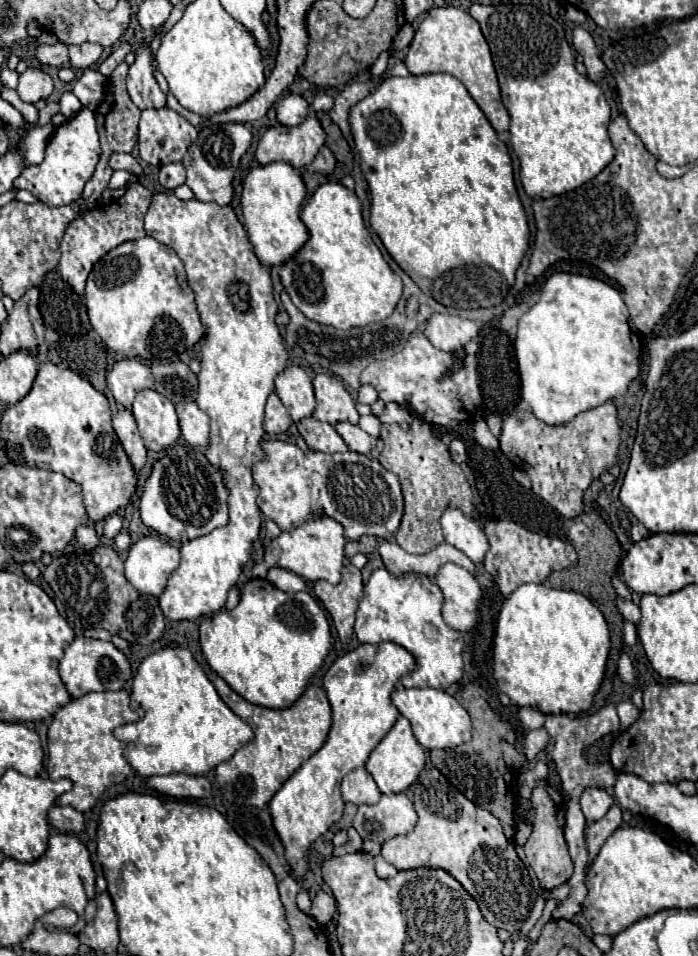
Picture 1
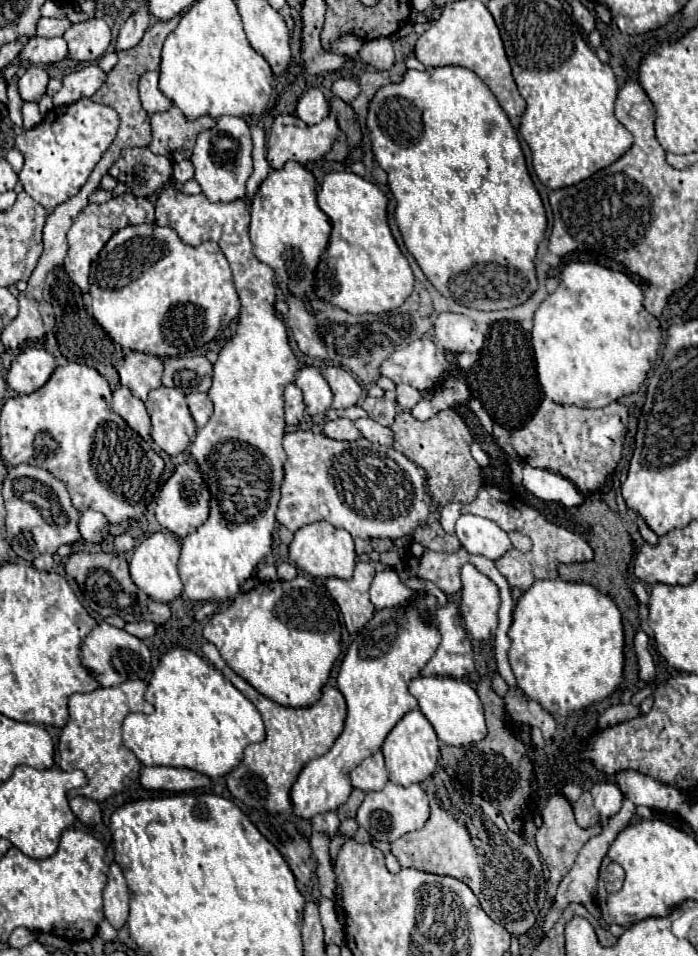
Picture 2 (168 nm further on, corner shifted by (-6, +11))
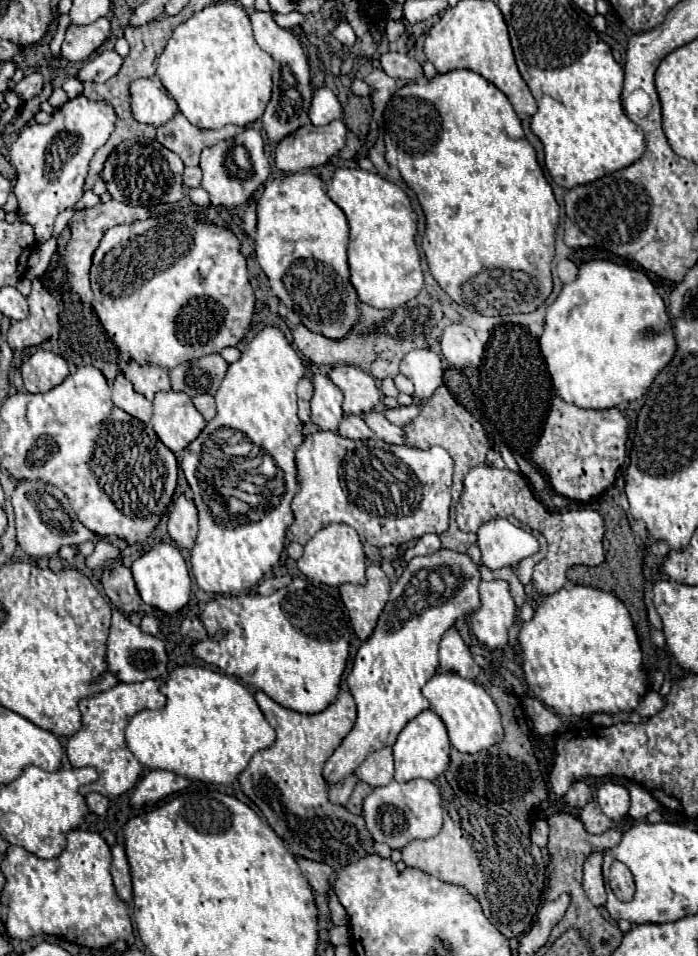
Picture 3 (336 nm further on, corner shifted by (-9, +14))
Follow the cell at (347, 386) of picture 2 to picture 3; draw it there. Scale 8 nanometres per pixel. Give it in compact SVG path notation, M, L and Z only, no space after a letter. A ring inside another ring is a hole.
M333 366L329 378L345 396L345 414L367 414L381 402L381 392L375 384L375 378L355 366Z

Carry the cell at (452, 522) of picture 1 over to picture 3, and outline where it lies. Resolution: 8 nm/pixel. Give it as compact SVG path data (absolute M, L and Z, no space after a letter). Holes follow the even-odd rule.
M505 518L483 524L477 536L481 562L491 570L517 568L523 558L529 558L539 550L539 542L533 534L513 526Z

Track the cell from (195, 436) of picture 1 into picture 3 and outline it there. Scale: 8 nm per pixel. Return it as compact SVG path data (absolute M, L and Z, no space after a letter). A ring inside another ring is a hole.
M197 394L197 396L193 398L193 404L195 404L195 408L205 416L207 422L217 414L217 410L215 410L215 400L213 400L211 394Z

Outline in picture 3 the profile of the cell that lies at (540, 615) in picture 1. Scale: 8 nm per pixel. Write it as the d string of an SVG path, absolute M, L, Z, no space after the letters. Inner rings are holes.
M565 586L559 592L545 596L535 610L535 616L523 624L519 632L523 648L523 672L529 690L559 716L583 716L583 714L619 714L633 712L641 698L651 690L649 676L643 668L643 654L635 634L633 620L625 604L611 592L603 592L591 586Z

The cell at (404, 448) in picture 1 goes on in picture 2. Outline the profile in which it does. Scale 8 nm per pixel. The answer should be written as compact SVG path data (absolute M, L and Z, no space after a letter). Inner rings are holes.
M452 409L440 411L428 421L418 421L410 413L402 411L396 415L394 425L394 449L402 455L406 455L416 467L426 471L426 487L430 495L430 515L426 525L418 527L414 531L414 541L424 545L430 551L448 551L452 553L454 549L460 549L460 541L456 535L448 535L442 525L438 523L438 511L446 503L460 501L460 503L472 503L482 487L482 475L480 475L480 465L474 461L470 455L470 441L472 435L466 427L466 423L460 419L460 415Z

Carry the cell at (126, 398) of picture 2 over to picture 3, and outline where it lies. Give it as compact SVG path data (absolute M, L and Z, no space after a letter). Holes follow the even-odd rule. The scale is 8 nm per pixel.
M121 372L117 374L117 378L115 378L111 390L113 390L113 404L115 404L117 408L121 408L121 410L125 410L127 414L139 418L141 422L149 422L149 418L151 418L151 414L153 414L153 404L151 404L145 396L137 394L137 392L133 390L131 382L129 382Z

